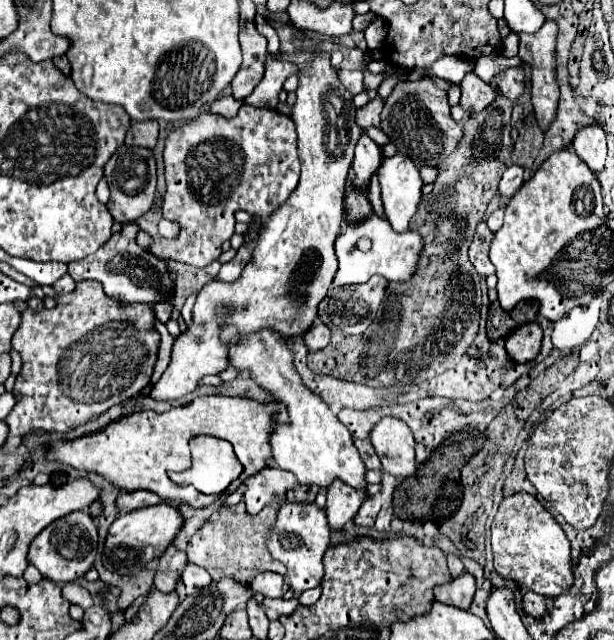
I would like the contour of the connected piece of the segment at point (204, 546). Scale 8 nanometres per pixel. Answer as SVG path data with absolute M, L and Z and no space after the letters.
M243 501L235 507L227 507L223 513L217 513L217 517L213 513L213 517L191 537L187 545L187 557L191 563L205 567L215 581L223 577L233 577L243 587L247 587L251 579L255 579L255 575L263 571L287 575L285 565L273 559L267 549L267 537L271 527L275 525L275 517L277 517L275 507L265 507L257 517L251 517L247 515Z

